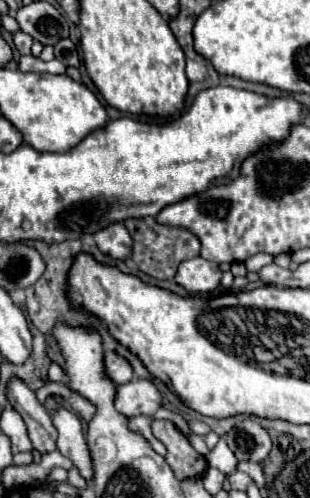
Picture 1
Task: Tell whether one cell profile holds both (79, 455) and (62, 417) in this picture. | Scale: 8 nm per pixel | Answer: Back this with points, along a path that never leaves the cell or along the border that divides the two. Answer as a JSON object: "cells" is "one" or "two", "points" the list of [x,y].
{"cells":"one","points":[[72,436]]}

